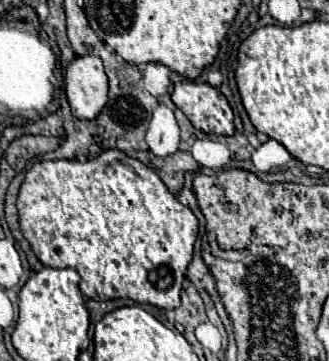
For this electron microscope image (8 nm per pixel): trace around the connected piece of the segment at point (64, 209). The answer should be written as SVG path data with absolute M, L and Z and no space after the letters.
M108 149L84 163L68 159L38 161L26 173L16 207L20 231L36 257L48 267L76 269L80 275L80 291L86 299L108 301L120 297L164 309L180 307L182 281L198 237L198 219L144 163L116 149Z

